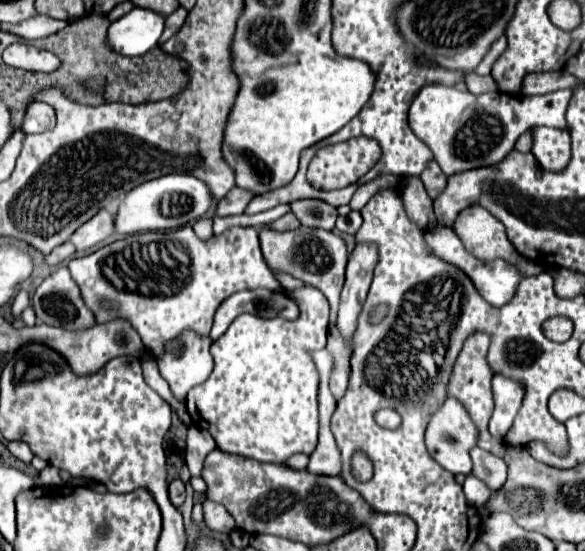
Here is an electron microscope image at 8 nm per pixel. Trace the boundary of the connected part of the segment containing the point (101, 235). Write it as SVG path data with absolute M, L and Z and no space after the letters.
M102 209L96 213L90 221L86 221L76 233L70 237L70 241L76 245L78 251L86 251L100 241L108 239L114 233L114 213L108 209Z

